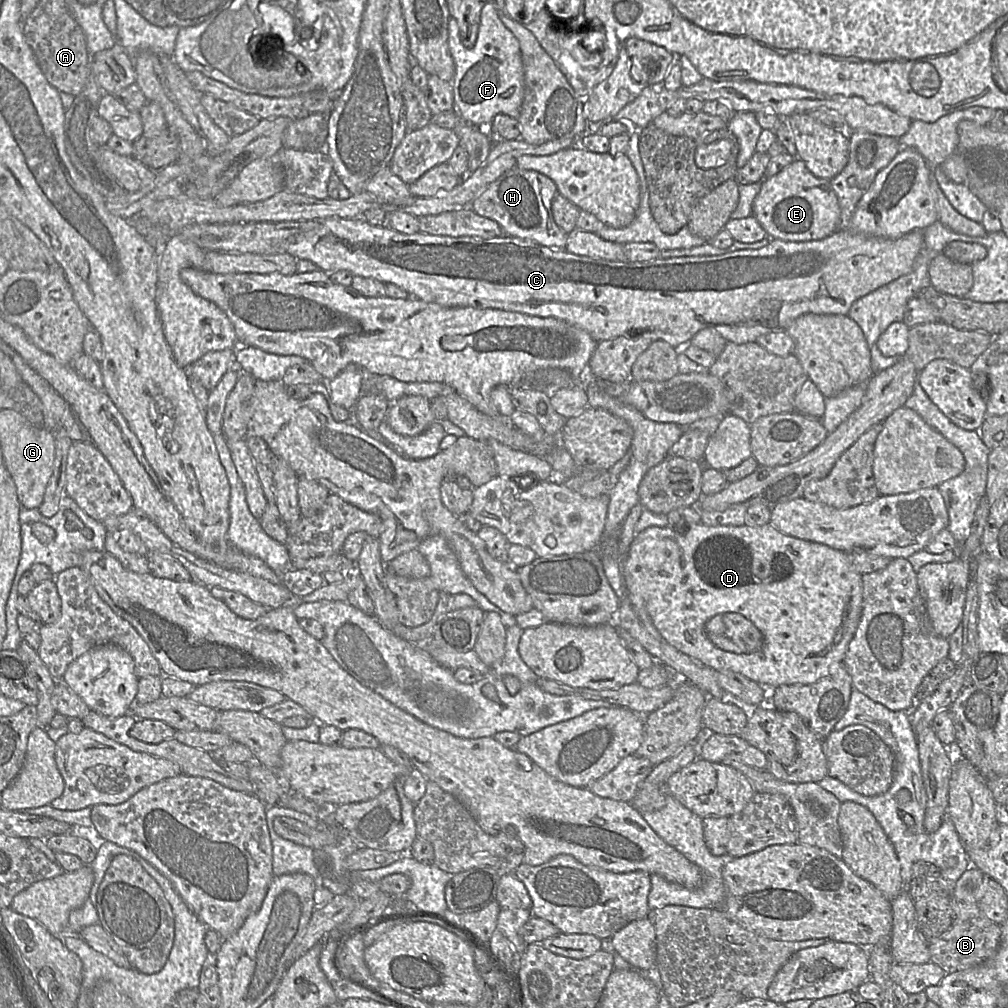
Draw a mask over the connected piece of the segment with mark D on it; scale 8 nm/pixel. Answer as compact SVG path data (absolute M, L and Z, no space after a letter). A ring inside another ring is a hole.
M695 524L684 534L670 527L651 526L634 537L622 560L625 595L634 606L644 606L663 638L681 653L718 672L740 673L756 683L774 689L781 685L813 684L829 675L832 666L844 661L862 614L862 575L853 567L850 553L835 550L825 544L795 538L780 532L772 524L762 526L706 526Z

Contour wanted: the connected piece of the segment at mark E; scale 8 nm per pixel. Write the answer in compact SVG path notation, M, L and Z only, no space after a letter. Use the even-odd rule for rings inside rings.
M794 158L780 172L761 181L752 214L767 232L767 237L784 241L820 240L841 226L840 205L830 180L814 176L799 158Z

